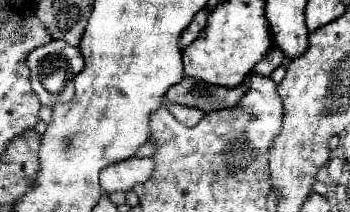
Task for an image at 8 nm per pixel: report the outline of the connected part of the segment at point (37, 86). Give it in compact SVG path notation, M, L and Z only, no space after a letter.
M52 40L50 44L32 50L26 62L32 72L30 74L32 88L44 106L54 106L56 102L66 102L74 98L74 76L80 74L84 68L84 58L78 48L66 44L64 40Z

